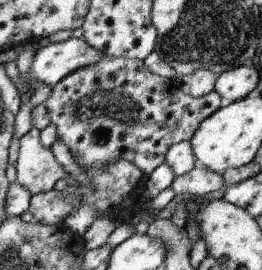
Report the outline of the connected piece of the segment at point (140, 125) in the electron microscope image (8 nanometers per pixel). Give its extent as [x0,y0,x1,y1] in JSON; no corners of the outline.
[44,55,221,176]

